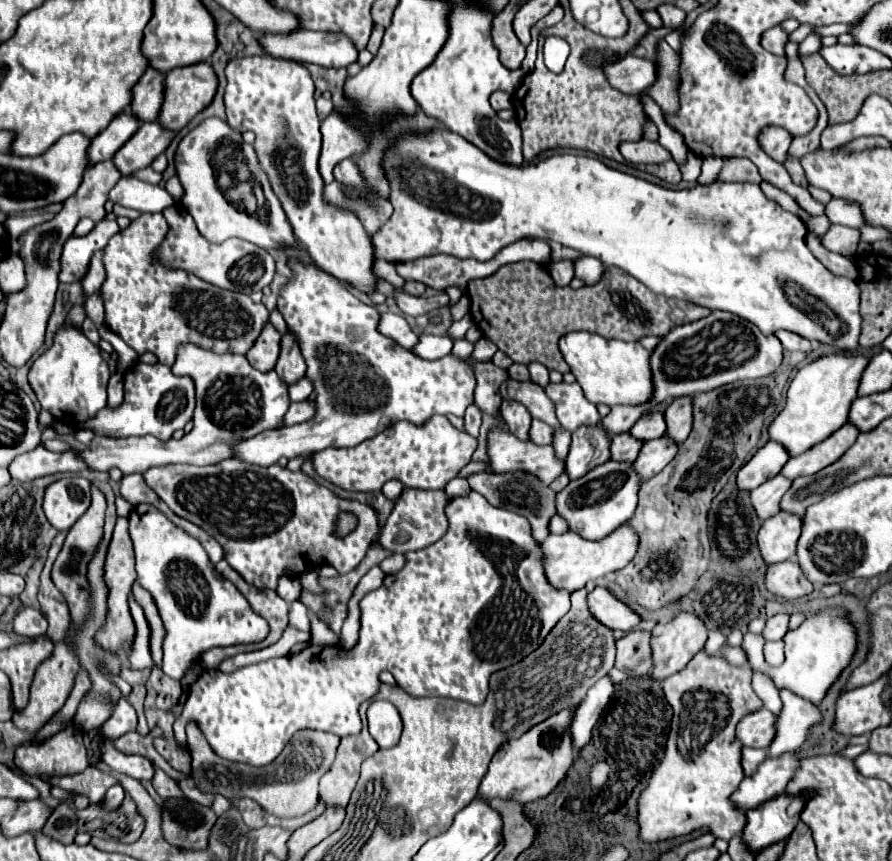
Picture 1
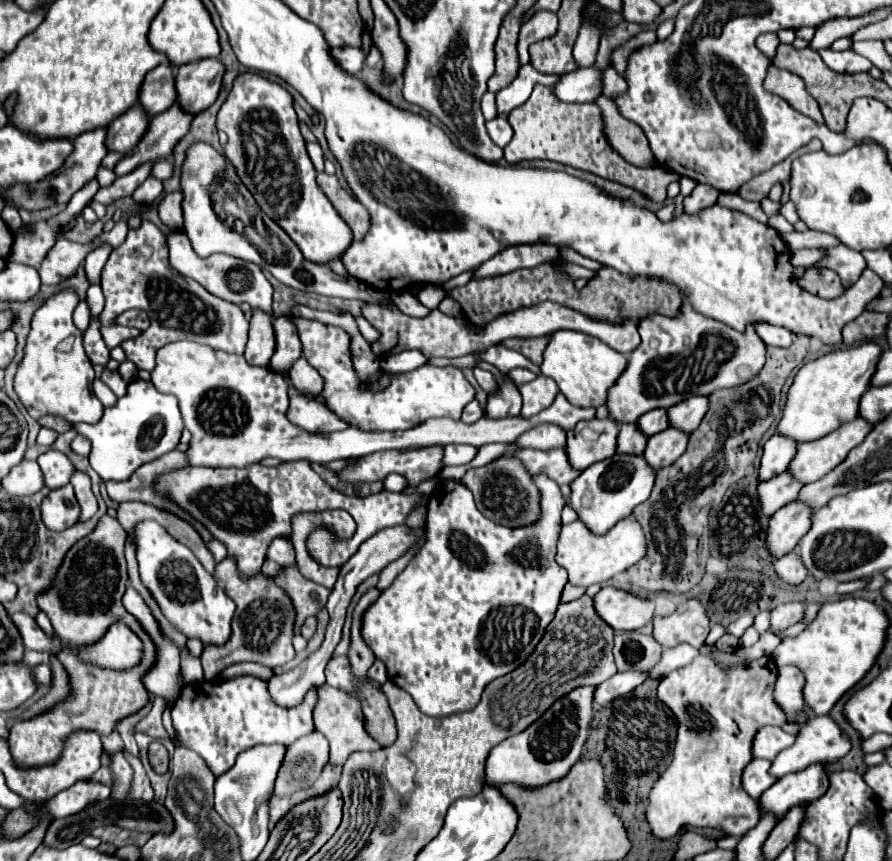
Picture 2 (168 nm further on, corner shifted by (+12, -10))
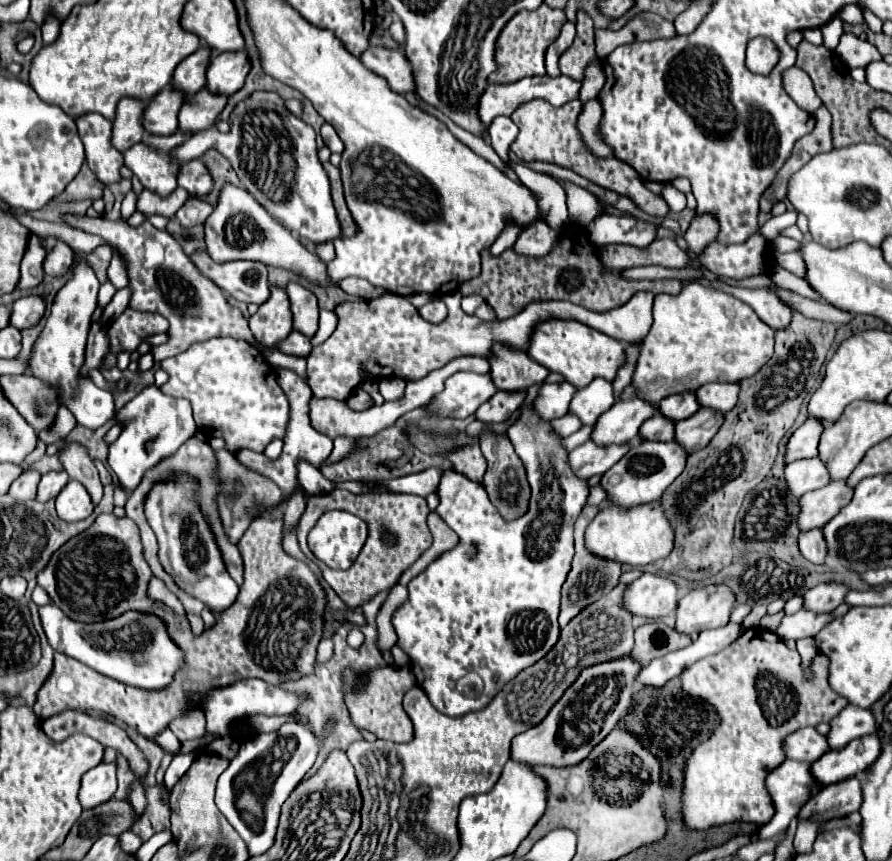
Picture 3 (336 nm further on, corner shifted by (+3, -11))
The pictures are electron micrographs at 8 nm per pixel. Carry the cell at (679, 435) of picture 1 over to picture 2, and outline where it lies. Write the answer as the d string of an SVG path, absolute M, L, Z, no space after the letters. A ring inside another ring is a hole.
M692 395L692 397L684 399L682 403L670 407L668 419L670 419L672 427L678 427L686 433L692 433L700 425L700 421L704 419L706 413L708 413L708 397Z

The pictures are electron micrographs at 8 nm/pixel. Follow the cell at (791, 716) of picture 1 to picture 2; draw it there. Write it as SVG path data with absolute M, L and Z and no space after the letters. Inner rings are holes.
M794 665L780 667L774 697L782 705L782 709L788 713L788 717L792 717L796 711L800 711L804 707L804 699L802 699L804 683L806 683L806 679L798 667L794 667Z

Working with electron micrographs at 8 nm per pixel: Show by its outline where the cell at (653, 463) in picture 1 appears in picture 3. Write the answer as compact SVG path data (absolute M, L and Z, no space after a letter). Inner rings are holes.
M701 408L691 418L675 424L675 442L687 454L693 454L709 444L709 440L715 436L721 424L723 424L723 414L711 412L709 408Z

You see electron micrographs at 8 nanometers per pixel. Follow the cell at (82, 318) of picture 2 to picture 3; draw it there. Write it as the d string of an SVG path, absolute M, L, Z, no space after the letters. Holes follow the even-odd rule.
M107 282L99 288L99 296L97 296L97 306L99 308L105 308L109 302L111 302L111 298L113 298L113 294L115 294L115 288L113 286L109 286Z

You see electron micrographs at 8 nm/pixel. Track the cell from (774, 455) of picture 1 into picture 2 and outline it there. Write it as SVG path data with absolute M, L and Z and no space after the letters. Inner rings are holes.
M772 435L764 443L764 457L760 463L760 481L766 481L780 471L788 469L788 463L794 459L798 449L798 443L794 439L788 439L784 435Z

